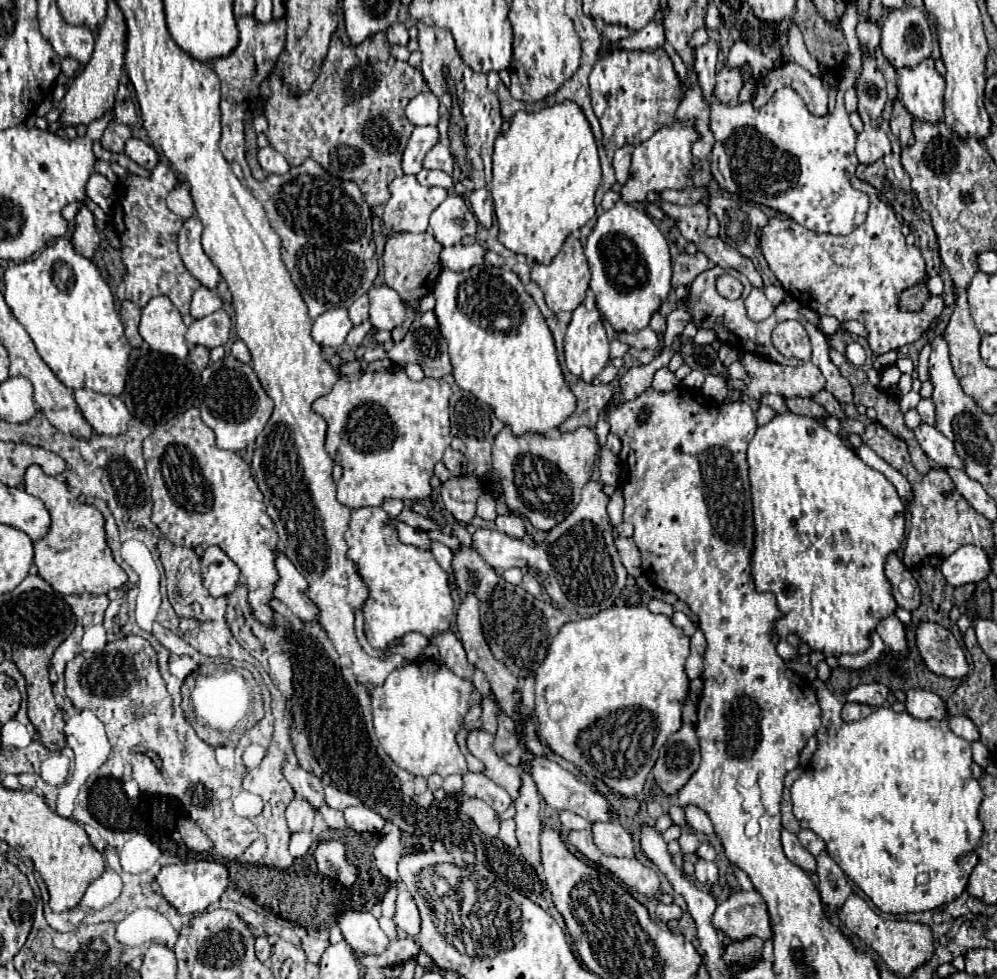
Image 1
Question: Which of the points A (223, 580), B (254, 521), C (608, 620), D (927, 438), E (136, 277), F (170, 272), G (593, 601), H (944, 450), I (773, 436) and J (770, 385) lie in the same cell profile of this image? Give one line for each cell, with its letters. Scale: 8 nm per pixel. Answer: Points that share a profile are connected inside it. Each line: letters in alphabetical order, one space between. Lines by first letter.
A
B
C
D H
E F
G
I
J

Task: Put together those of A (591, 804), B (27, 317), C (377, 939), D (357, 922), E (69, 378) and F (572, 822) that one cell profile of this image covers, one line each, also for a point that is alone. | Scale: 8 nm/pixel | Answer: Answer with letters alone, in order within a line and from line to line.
A
B E
C D
F

